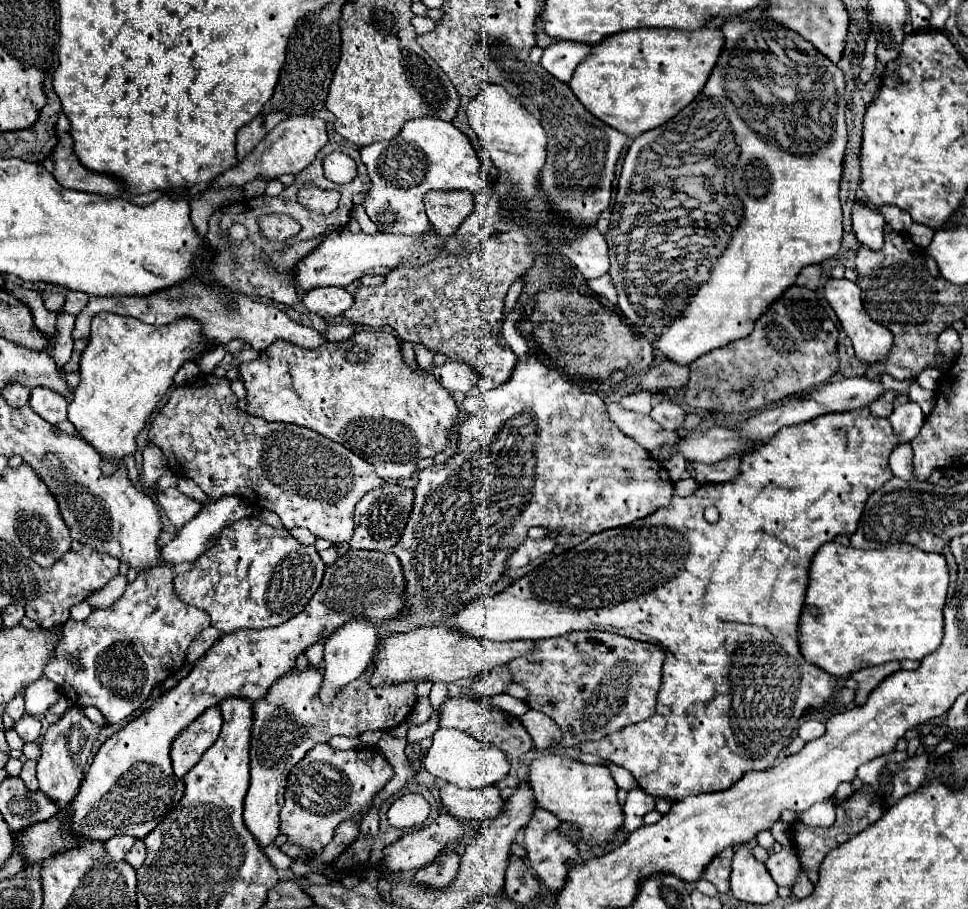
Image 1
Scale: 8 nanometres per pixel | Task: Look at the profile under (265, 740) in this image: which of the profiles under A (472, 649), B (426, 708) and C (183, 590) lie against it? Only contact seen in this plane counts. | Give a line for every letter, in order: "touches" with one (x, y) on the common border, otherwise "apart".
A: touches (388, 684)
B: touches (413, 706)
C: apart

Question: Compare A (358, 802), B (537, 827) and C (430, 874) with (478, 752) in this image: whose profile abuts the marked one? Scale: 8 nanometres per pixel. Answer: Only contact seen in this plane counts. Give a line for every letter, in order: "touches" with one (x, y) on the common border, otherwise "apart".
A: apart
B: apart
C: apart

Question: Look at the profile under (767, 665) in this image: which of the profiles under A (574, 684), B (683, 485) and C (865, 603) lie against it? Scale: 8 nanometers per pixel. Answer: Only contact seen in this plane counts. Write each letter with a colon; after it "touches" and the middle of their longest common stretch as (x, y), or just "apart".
A: touches (655, 703)
B: touches (686, 496)
C: touches (800, 614)

